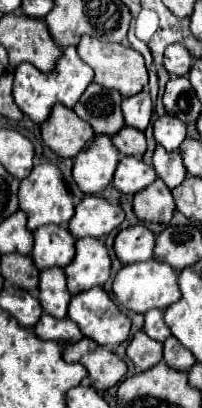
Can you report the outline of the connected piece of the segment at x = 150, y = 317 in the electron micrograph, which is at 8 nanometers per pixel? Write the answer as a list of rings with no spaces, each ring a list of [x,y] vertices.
[[[148,310],[144,314],[144,332],[156,342],[164,342],[170,336],[168,326],[164,324],[164,312],[162,310]]]

